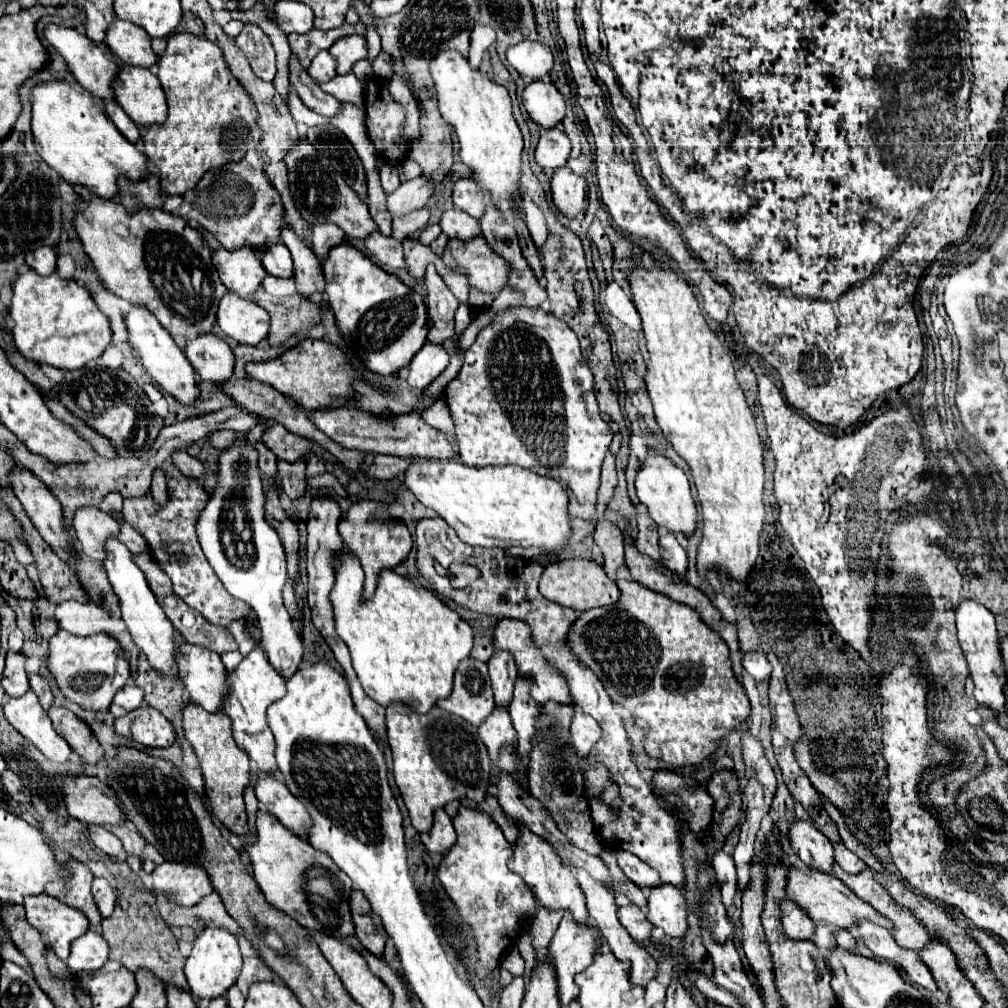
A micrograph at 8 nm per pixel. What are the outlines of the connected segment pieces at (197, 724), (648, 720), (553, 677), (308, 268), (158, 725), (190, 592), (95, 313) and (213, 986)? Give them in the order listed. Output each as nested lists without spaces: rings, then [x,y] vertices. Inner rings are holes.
[[[186,702],[182,706],[184,736],[192,744],[196,758],[200,762],[202,776],[204,776],[204,790],[206,790],[206,798],[210,802],[208,806],[210,806],[212,814],[228,830],[232,830],[234,834],[246,834],[248,828],[246,828],[246,810],[244,810],[242,792],[250,778],[250,764],[248,764],[246,752],[242,752],[242,748],[238,748],[238,744],[234,742],[230,726],[232,726],[232,722],[222,710],[208,714],[194,702]]]
[[[616,580],[622,596],[620,600],[616,602],[616,606],[604,606],[604,608],[590,608],[590,610],[584,610],[576,620],[574,624],[570,626],[570,634],[566,636],[566,646],[570,648],[570,652],[580,658],[596,676],[598,680],[604,684],[606,692],[610,694],[610,698],[620,704],[622,708],[626,708],[630,712],[630,716],[634,720],[642,720],[646,726],[644,726],[644,752],[650,756],[650,758],[658,758],[662,762],[666,762],[668,766],[672,768],[682,768],[682,766],[694,766],[694,764],[700,764],[708,754],[712,754],[716,750],[716,742],[722,740],[730,730],[734,728],[740,728],[742,722],[750,716],[750,702],[748,702],[748,696],[744,692],[744,688],[738,684],[738,680],[734,678],[734,672],[732,672],[732,664],[730,664],[730,654],[728,654],[728,646],[726,642],[716,634],[712,632],[704,622],[702,618],[692,610],[692,608],[686,608],[684,604],[680,602],[674,602],[672,598],[668,596],[662,596],[658,592],[652,592],[650,588],[634,582],[634,580]]]
[[[502,618],[502,620],[494,622],[492,624],[492,644],[494,644],[494,650],[504,650],[514,656],[514,662],[518,666],[518,676],[526,678],[526,682],[530,684],[530,694],[534,696],[534,700],[538,704],[544,704],[548,700],[556,700],[556,702],[564,702],[564,704],[572,702],[566,680],[562,680],[562,676],[542,658],[540,650],[532,644],[530,628],[526,624],[522,624],[522,620]]]
[[[284,224],[282,228],[282,242],[288,246],[292,260],[294,260],[294,280],[298,286],[298,292],[302,296],[310,296],[314,292],[324,290],[324,278],[322,278],[322,266],[316,260],[310,246]]]
[[[140,706],[114,720],[116,734],[130,738],[146,748],[166,748],[174,744],[172,724],[154,708]]]
[[[180,476],[180,478],[168,478],[168,494],[170,494],[170,502],[164,508],[156,508],[150,496],[124,500],[124,518],[150,542],[154,560],[172,578],[174,592],[190,608],[198,610],[208,622],[218,626],[226,626],[236,618],[246,618],[248,606],[226,592],[218,576],[214,576],[214,570],[208,568],[208,560],[198,544],[195,526],[202,508],[206,508],[208,502],[206,490],[196,480]]]
[[[50,246],[28,252],[26,264],[32,270],[18,276],[14,282],[14,296],[8,312],[18,352],[26,360],[50,364],[62,370],[76,370],[98,358],[112,340],[112,328],[108,318],[98,310],[90,292],[84,286],[78,286],[74,280],[64,280],[54,272],[56,250]]]
[[[214,926],[214,928],[204,928],[196,936],[192,954],[188,956],[186,966],[184,966],[184,974],[188,978],[192,994],[196,998],[212,1000],[216,996],[222,996],[236,982],[240,968],[242,968],[242,954],[240,954],[236,936],[224,928]]]

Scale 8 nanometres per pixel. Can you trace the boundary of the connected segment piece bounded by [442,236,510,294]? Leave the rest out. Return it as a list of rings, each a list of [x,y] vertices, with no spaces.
[[[482,236],[468,242],[450,240],[442,260],[446,266],[464,268],[468,286],[478,292],[496,294],[508,280],[508,264],[502,262],[498,254],[490,250]]]

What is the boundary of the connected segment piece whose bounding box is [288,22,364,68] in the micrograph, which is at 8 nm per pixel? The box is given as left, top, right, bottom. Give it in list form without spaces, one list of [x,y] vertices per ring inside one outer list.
[[[358,22],[354,26],[350,24],[342,24],[340,28],[322,32],[322,30],[310,30],[308,34],[290,34],[288,36],[288,44],[292,48],[292,54],[300,60],[300,64],[304,68],[310,66],[312,58],[322,52],[328,50],[338,38],[348,36],[348,34],[362,34],[364,36],[364,26]]]

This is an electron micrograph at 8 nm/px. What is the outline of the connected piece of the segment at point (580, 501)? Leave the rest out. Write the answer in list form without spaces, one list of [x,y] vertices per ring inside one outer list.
[[[512,308],[506,310],[502,316],[496,316],[494,322],[490,326],[486,326],[484,330],[480,330],[476,342],[472,344],[472,348],[466,350],[464,354],[464,366],[458,372],[458,376],[446,386],[444,394],[446,394],[446,404],[450,408],[450,414],[456,422],[456,446],[458,446],[458,456],[462,460],[462,464],[466,466],[490,466],[490,464],[514,464],[514,466],[522,466],[528,470],[534,470],[540,476],[550,476],[556,482],[560,482],[560,486],[566,490],[568,498],[570,498],[570,516],[582,518],[582,520],[592,520],[594,518],[594,504],[596,504],[596,490],[598,490],[598,482],[600,482],[600,466],[604,460],[604,454],[608,452],[608,446],[612,442],[612,434],[608,430],[608,424],[600,418],[598,414],[598,402],[594,396],[594,378],[592,372],[586,364],[586,358],[580,352],[580,344],[578,344],[578,336],[574,336],[574,332],[566,326],[564,320],[546,314],[540,308]]]

